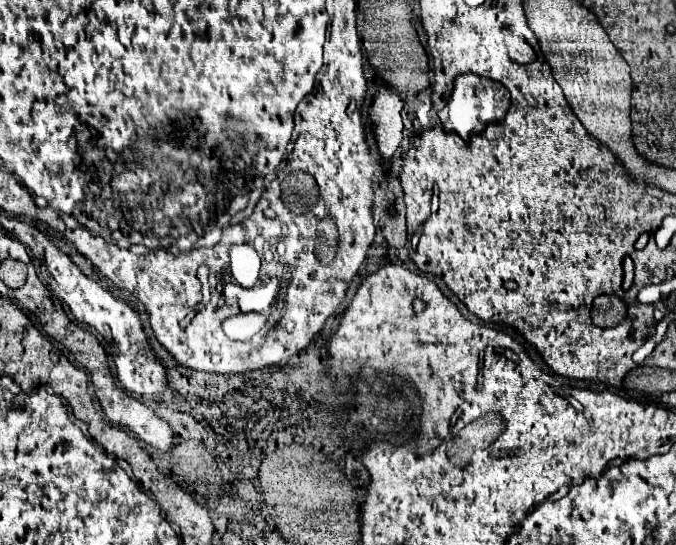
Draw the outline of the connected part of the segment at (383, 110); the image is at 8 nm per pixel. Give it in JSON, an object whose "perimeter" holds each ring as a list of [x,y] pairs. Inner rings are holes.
{"perimeter":[[[382,86],[378,88],[374,104],[368,112],[370,120],[374,122],[374,136],[378,142],[378,150],[386,160],[392,158],[402,140],[402,118],[400,118],[402,106],[404,102],[400,100],[400,96],[392,88]]]}

